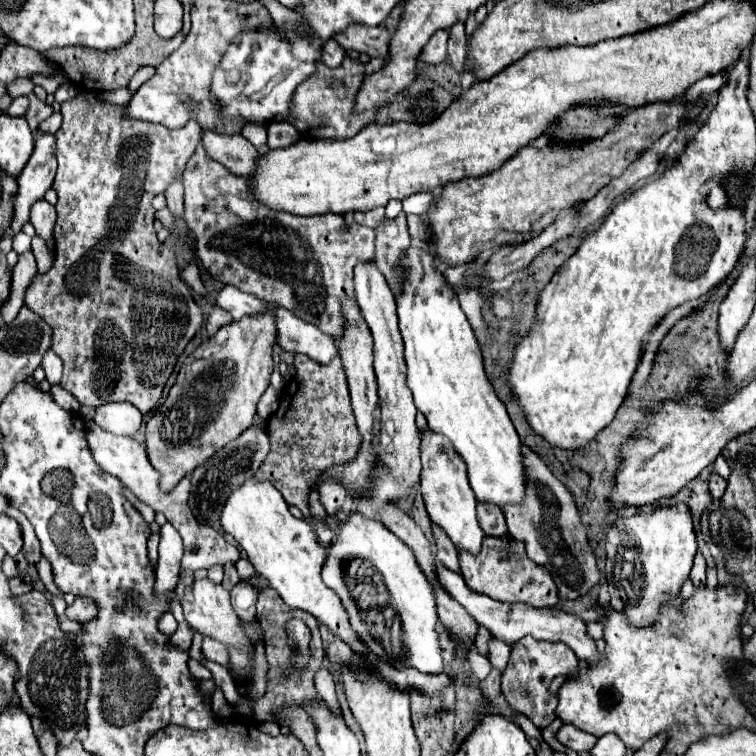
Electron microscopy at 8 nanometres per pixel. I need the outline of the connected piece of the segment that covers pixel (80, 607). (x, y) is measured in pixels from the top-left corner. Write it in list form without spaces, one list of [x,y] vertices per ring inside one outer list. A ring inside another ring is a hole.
[[[76,598],[74,600],[74,604],[70,604],[68,608],[66,608],[66,612],[64,612],[64,616],[66,618],[70,618],[70,620],[78,620],[78,622],[88,622],[88,620],[92,620],[94,616],[96,616],[96,604],[92,602],[92,600],[88,600],[88,598]]]

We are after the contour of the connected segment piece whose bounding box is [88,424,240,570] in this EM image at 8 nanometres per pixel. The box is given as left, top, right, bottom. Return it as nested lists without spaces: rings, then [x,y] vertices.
[[[96,424],[88,426],[88,444],[94,454],[94,460],[98,462],[98,466],[104,472],[116,476],[140,502],[150,506],[154,512],[162,512],[166,516],[166,520],[180,532],[180,536],[184,540],[184,558],[182,558],[184,568],[200,570],[200,568],[210,568],[214,564],[236,562],[240,558],[240,552],[234,544],[226,542],[220,532],[214,532],[212,528],[198,524],[198,520],[192,516],[192,510],[188,506],[188,496],[190,496],[190,478],[188,476],[184,476],[176,484],[176,488],[172,488],[170,492],[164,492],[160,488],[160,474],[158,474],[158,470],[152,468],[148,456],[146,456],[144,444],[140,444],[132,438],[126,438],[126,436],[116,436],[112,432],[104,432]]]

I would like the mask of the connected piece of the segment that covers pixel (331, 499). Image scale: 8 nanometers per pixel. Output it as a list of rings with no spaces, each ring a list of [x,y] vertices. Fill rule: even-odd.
[[[332,476],[328,480],[322,480],[318,484],[318,492],[320,492],[320,500],[322,500],[328,516],[336,514],[342,508],[344,500],[346,500],[346,488],[344,488],[344,484],[340,480],[334,480]]]

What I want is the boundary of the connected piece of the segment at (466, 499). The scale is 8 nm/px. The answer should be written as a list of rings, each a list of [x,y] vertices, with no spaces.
[[[430,428],[420,430],[420,456],[422,456],[422,478],[420,478],[420,492],[430,514],[430,520],[444,528],[448,538],[454,542],[456,548],[464,548],[468,552],[478,552],[482,546],[484,532],[476,520],[476,496],[468,484],[464,460],[454,450],[452,442],[432,432]]]

